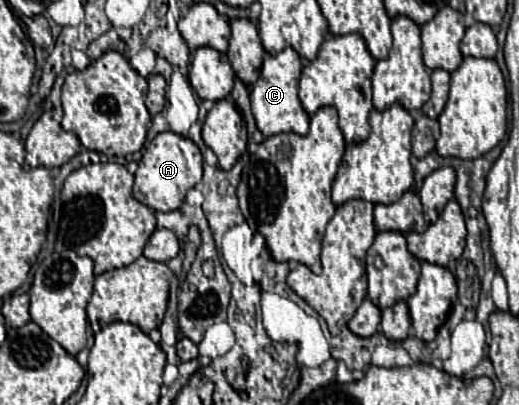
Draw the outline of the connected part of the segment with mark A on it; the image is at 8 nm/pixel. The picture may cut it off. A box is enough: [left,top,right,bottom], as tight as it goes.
[132,131,203,211]

